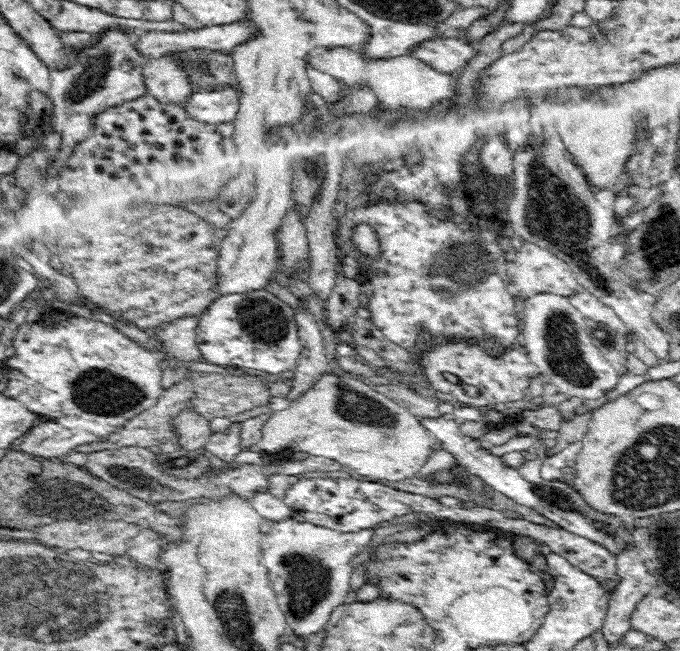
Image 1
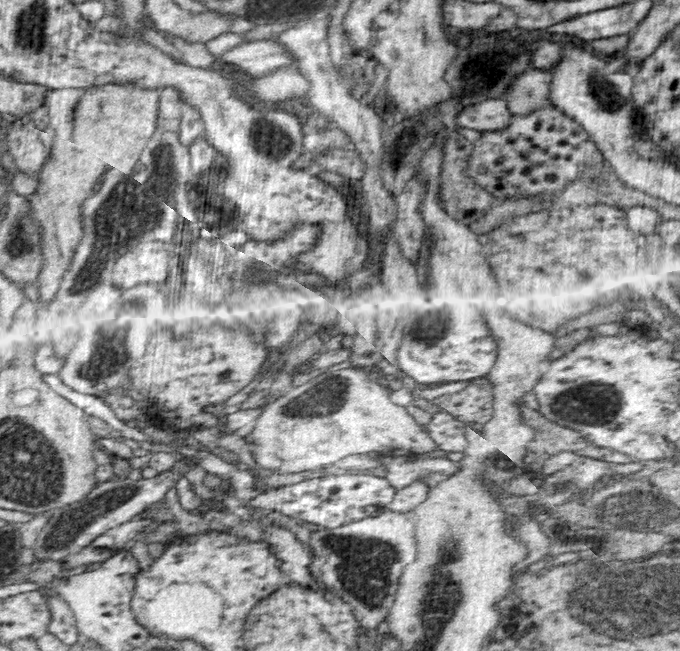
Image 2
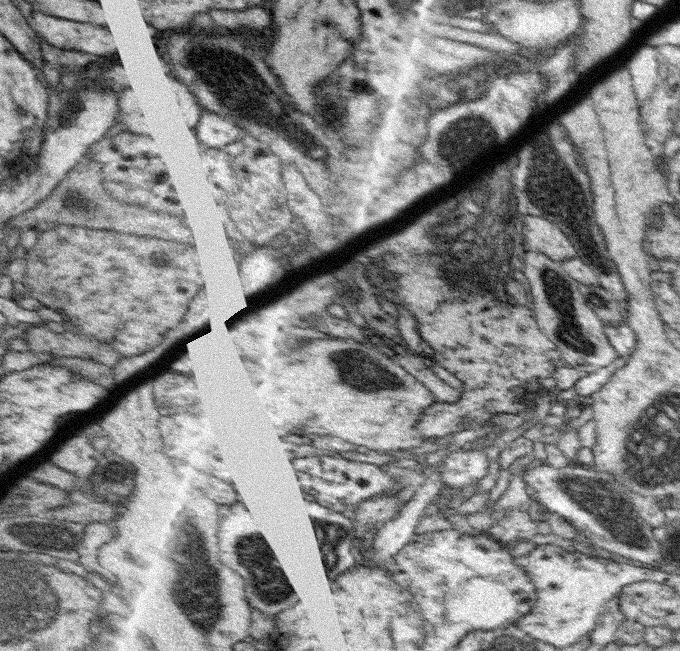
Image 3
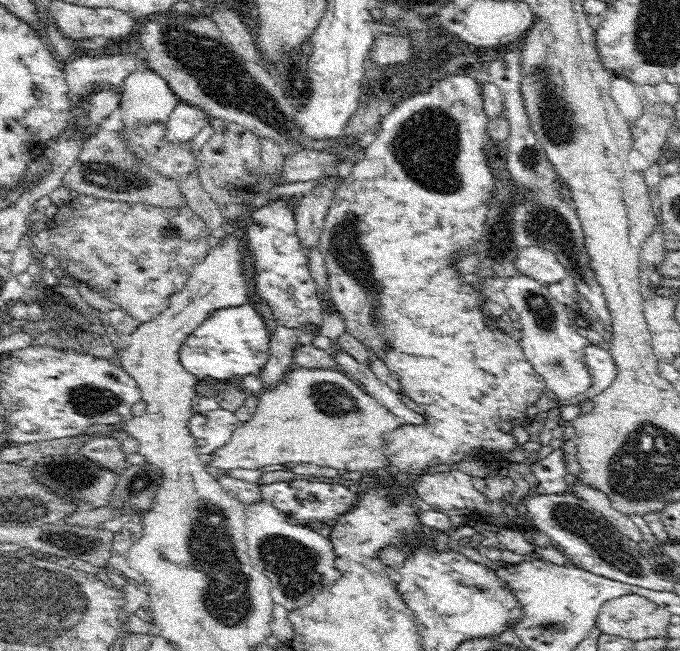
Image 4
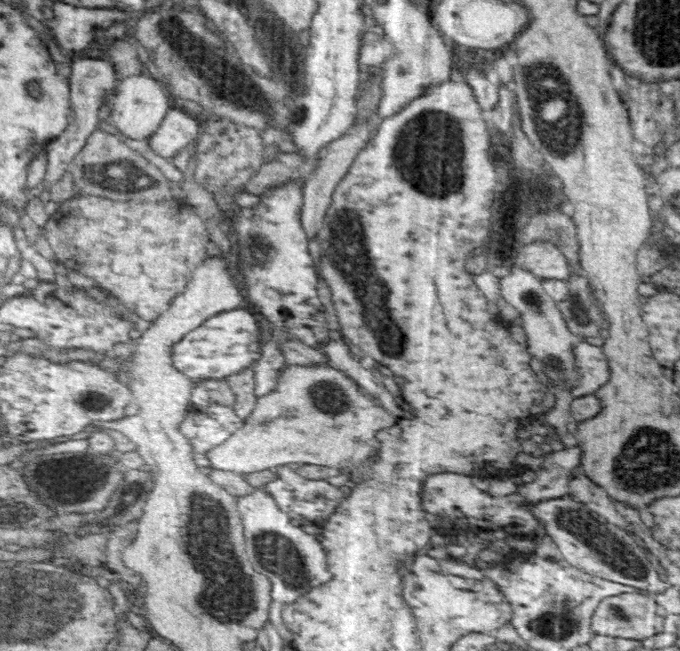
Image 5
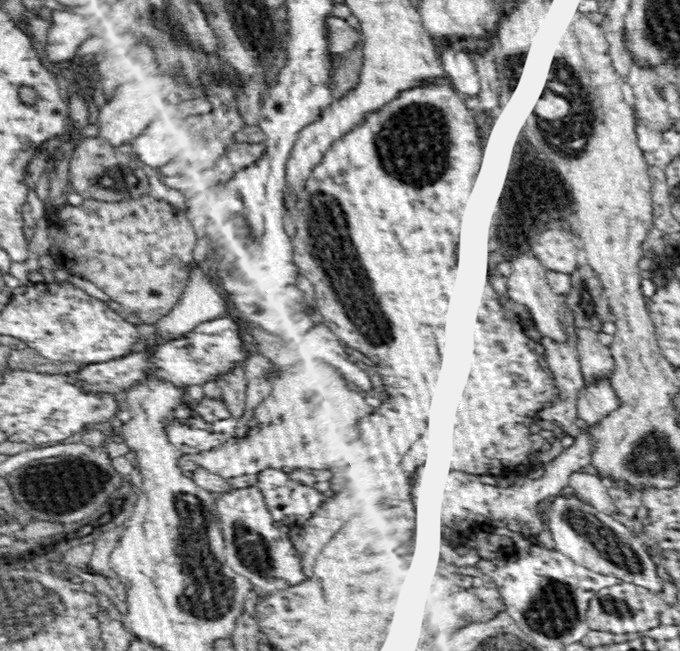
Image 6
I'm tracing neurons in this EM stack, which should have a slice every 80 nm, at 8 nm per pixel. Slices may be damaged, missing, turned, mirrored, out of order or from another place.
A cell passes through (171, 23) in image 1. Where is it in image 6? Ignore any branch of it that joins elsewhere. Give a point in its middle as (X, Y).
(70, 31)

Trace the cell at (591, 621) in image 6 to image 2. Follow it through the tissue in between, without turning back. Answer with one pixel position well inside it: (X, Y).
(25, 615)

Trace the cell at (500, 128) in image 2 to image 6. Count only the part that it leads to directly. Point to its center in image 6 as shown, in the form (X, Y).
(157, 145)

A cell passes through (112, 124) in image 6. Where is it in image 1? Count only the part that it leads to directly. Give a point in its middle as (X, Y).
(165, 78)

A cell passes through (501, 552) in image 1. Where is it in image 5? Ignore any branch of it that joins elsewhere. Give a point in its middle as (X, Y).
(444, 614)

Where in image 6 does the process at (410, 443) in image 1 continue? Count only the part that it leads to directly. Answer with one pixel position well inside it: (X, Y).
(313, 418)

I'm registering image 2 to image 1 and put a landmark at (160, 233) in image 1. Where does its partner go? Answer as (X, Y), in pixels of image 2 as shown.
(542, 241)

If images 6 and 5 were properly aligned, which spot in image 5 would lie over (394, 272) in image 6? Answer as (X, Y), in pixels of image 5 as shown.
(413, 284)

